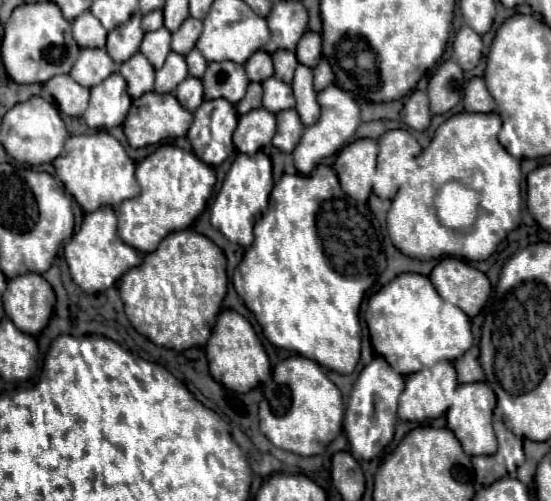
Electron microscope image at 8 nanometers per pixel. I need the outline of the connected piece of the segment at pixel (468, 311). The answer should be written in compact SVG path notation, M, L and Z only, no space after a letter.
M456 258L440 260L430 280L438 294L446 300L456 304L468 318L474 318L490 296L490 280L476 268L468 266Z

